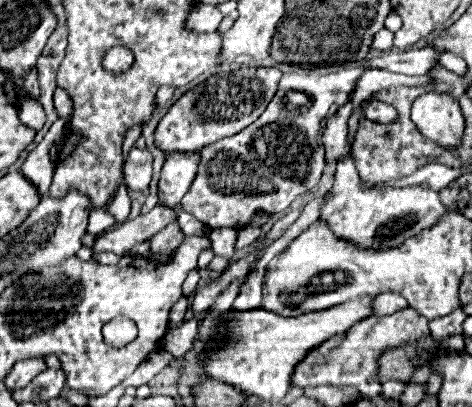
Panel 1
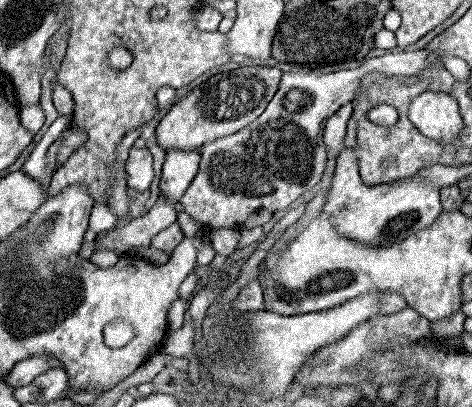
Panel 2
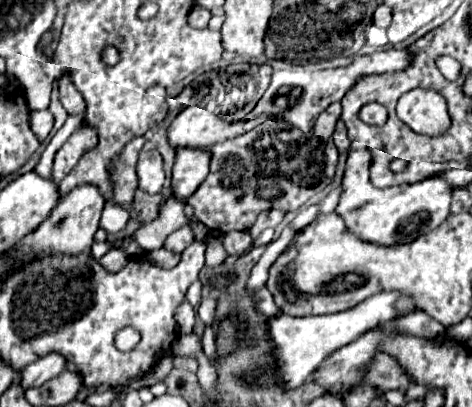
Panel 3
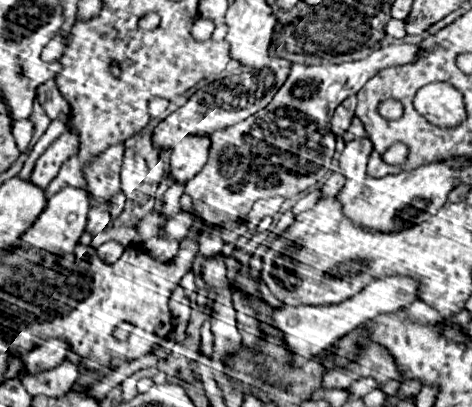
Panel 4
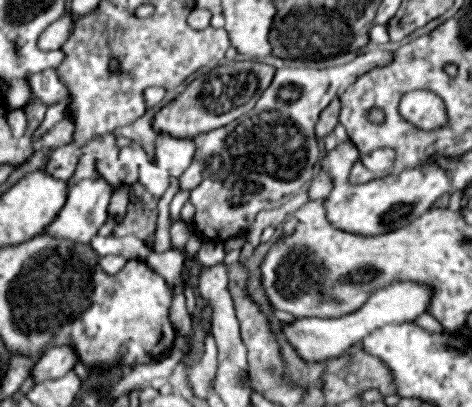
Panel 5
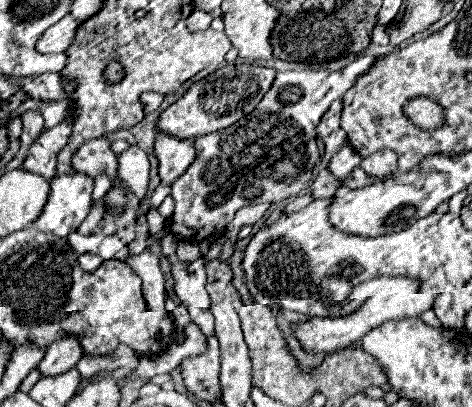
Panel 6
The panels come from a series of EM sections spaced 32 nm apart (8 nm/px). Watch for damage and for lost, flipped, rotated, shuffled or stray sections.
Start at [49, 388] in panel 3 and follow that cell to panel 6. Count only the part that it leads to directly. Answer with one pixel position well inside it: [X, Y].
[54, 393]

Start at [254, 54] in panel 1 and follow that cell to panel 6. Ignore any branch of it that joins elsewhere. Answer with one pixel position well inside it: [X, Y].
[248, 20]

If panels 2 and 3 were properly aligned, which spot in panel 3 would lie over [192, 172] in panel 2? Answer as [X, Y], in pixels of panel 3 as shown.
[202, 174]

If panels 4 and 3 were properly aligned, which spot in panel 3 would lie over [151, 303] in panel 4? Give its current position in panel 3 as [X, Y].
[154, 313]

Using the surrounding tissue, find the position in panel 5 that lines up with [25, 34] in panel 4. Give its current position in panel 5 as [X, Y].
[22, 23]

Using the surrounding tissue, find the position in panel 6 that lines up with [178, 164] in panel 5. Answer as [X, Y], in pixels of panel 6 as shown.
[177, 168]

